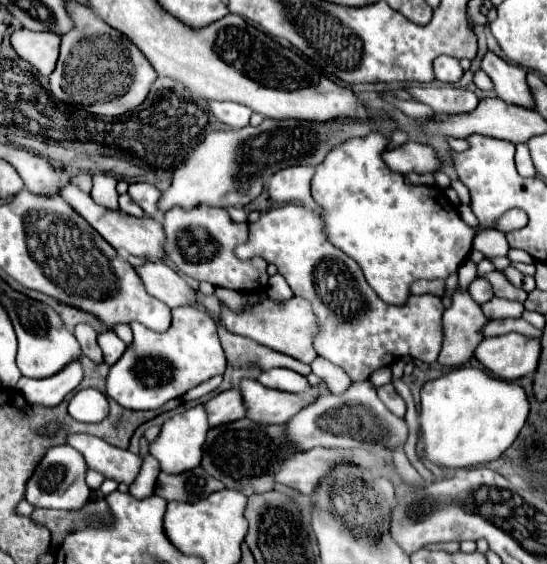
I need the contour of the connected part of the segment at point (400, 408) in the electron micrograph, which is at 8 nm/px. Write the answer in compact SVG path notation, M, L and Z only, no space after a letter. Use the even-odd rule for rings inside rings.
M391 383L383 385L383 403L385 403L385 407L389 407L391 413L395 413L395 415L399 415L399 417L405 415L405 401L403 401L403 397L395 391L395 387L393 387Z

